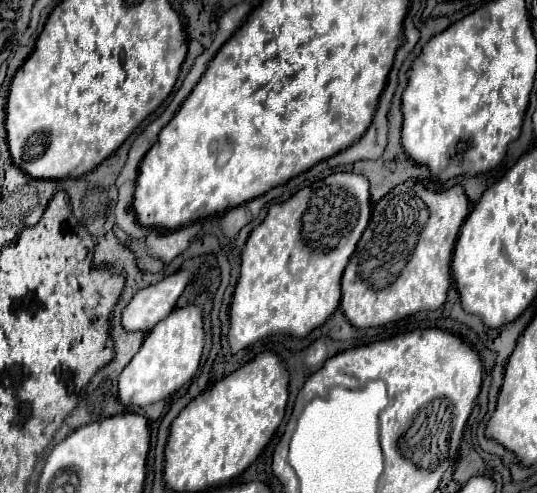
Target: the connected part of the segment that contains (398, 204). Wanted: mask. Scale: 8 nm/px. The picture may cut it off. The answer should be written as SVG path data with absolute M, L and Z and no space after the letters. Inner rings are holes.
M410 179L382 197L382 201L372 207L370 223L342 275L340 305L350 325L356 329L380 327L420 311L436 311L438 307L442 307L450 287L450 261L454 243L468 213L470 201L464 195L462 185L454 185L448 191L430 191L420 181Z

